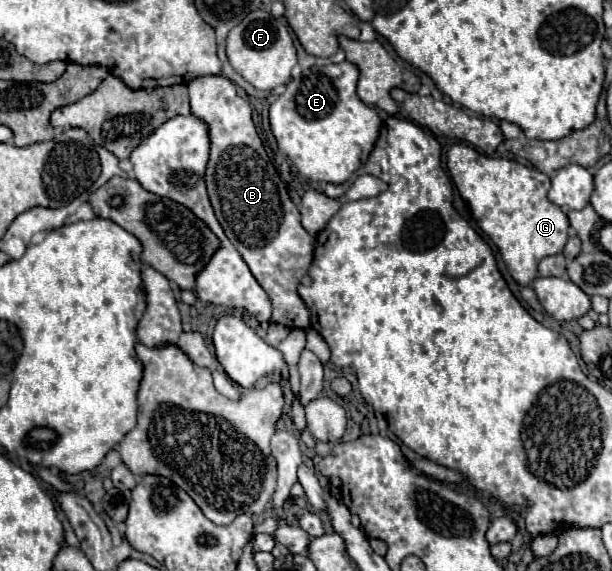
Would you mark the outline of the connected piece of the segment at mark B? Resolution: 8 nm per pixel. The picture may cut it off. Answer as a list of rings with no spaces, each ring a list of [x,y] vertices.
[[[207,75],[197,77],[189,85],[189,99],[191,99],[191,113],[203,119],[209,125],[211,135],[211,159],[207,165],[205,181],[207,181],[207,193],[211,199],[211,205],[215,209],[215,215],[225,229],[225,235],[233,243],[233,247],[241,253],[243,261],[251,269],[257,283],[265,289],[265,293],[271,299],[273,305],[273,323],[281,323],[285,327],[297,327],[305,329],[309,327],[309,309],[303,303],[303,299],[297,295],[297,285],[301,277],[307,273],[311,261],[313,261],[313,249],[315,239],[303,229],[299,221],[299,209],[289,199],[287,187],[281,181],[279,173],[275,171],[273,163],[269,161],[265,147],[257,135],[257,129],[251,119],[251,105],[237,95],[237,87],[225,79],[223,75]]]

